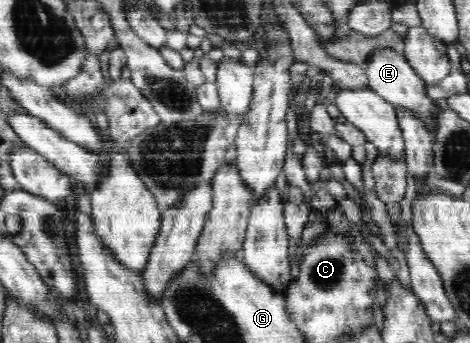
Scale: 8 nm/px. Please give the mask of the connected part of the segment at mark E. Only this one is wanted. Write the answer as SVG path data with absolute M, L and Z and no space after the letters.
M377 48L365 66L365 72L368 79L368 88L379 94L384 100L397 108L407 108L411 110L417 117L421 117L427 127L431 130L435 127L435 108L437 104L427 95L427 85L423 79L415 73L415 70L409 65L404 58L403 53L396 52L391 48Z

